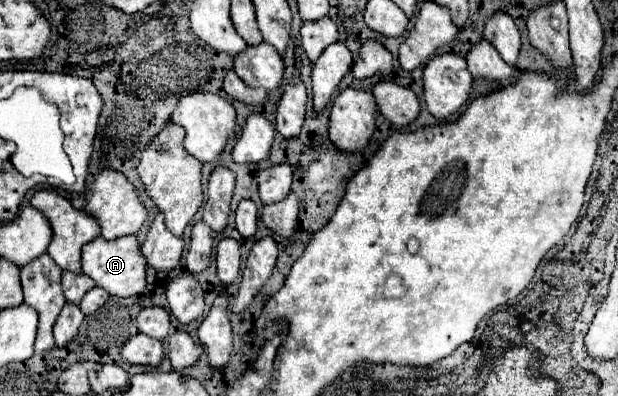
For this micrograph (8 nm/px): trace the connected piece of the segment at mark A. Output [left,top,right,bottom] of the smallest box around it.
[82,236,146,296]

